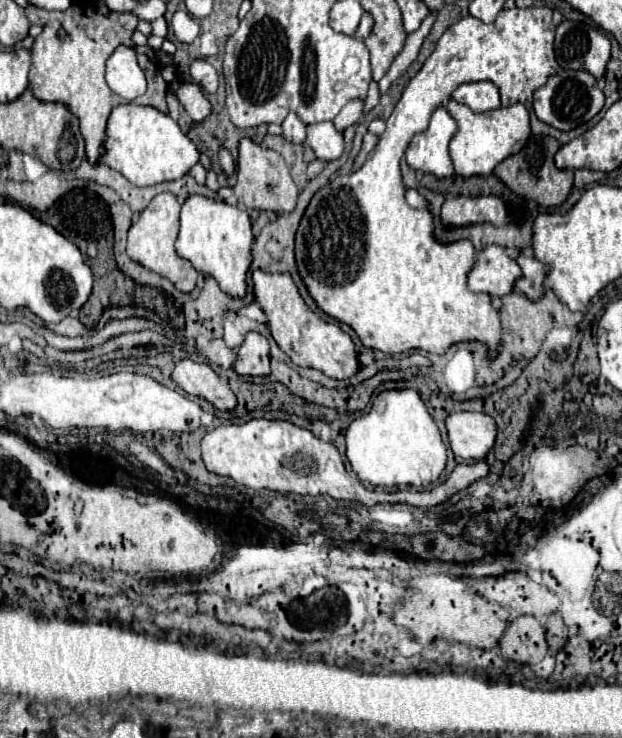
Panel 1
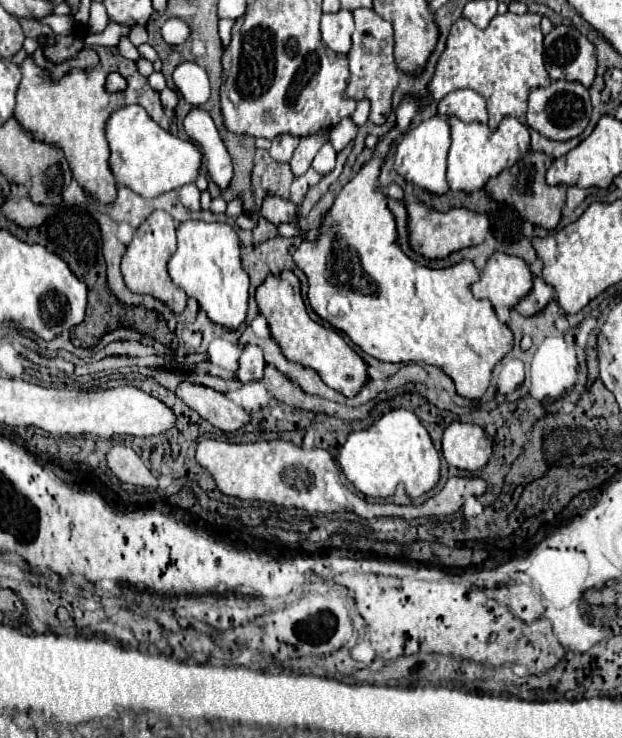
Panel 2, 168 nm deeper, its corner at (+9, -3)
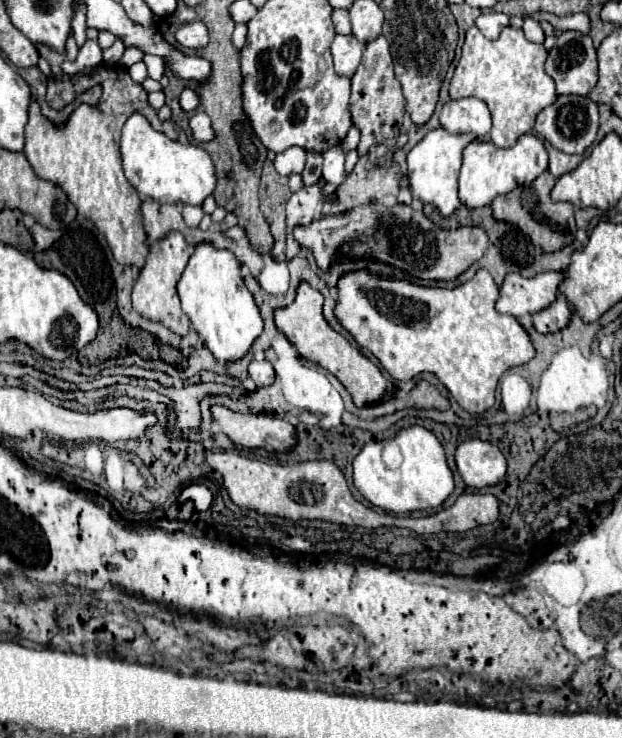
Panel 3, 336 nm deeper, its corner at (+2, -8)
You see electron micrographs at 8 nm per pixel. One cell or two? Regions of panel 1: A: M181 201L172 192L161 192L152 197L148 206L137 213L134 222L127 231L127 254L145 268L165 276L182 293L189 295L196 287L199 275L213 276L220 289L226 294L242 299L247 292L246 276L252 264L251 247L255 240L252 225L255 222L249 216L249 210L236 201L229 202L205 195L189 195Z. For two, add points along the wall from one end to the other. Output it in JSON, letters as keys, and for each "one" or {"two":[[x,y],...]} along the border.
{"A":{"two":[[181,207],[174,243],[175,251],[187,259],[199,274]]}}

